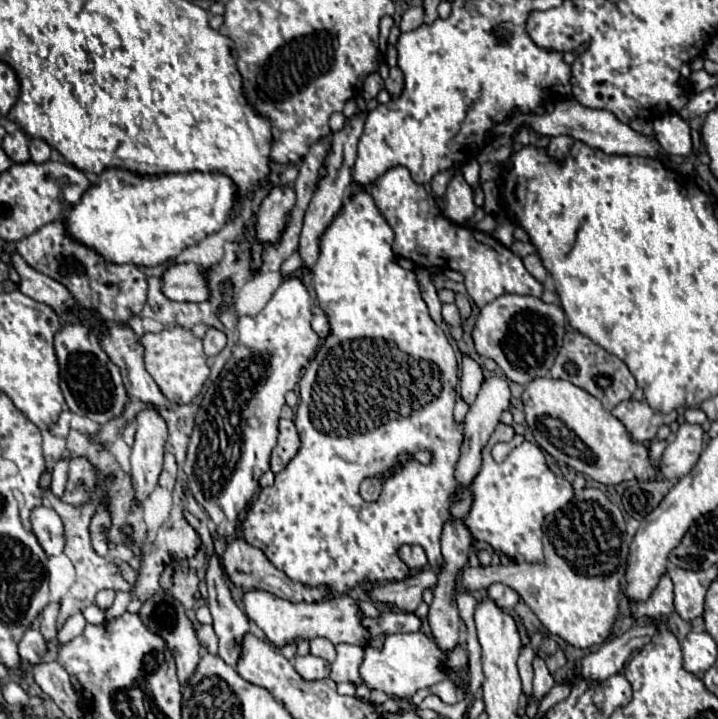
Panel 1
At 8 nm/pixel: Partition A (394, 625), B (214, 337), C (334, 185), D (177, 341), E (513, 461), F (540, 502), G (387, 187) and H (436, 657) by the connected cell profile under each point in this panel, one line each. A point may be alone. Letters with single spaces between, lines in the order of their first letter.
A
B
C
D
E F
G
H

